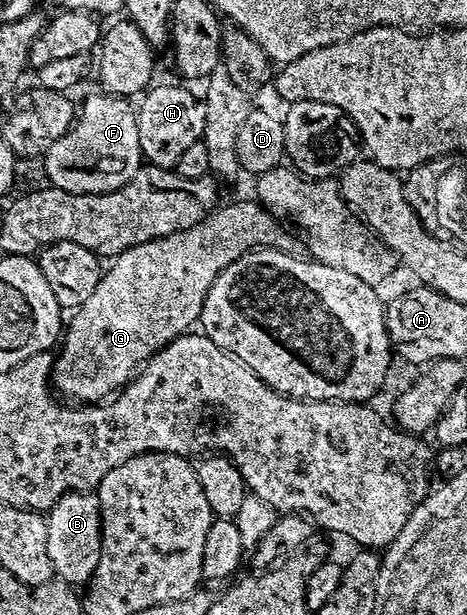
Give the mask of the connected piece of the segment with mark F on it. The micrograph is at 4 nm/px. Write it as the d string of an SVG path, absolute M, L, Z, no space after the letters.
M97 92L81 103L71 128L45 153L46 177L50 180L47 182L55 189L69 193L111 193L124 187L144 164L135 106L125 97Z

